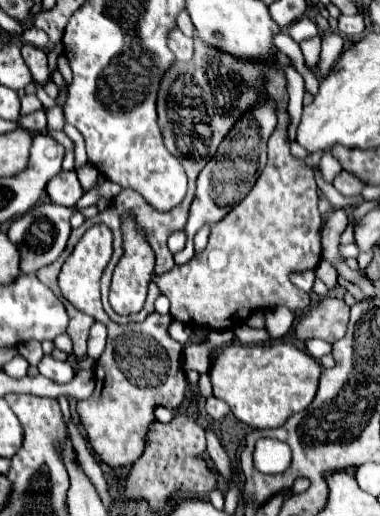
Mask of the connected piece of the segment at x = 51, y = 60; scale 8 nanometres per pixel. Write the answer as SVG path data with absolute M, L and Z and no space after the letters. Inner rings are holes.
M60 42L54 46L54 48L47 54L48 55L48 65L50 68L50 78L42 83L40 86L44 86L52 80L53 72L57 69L57 58L63 53L63 44Z

